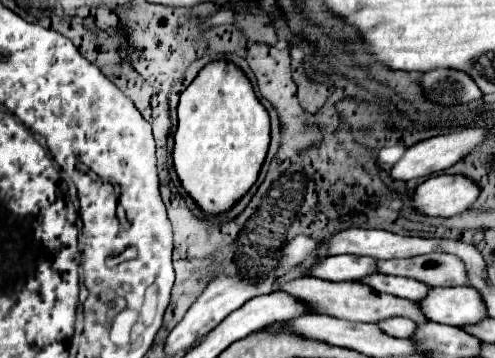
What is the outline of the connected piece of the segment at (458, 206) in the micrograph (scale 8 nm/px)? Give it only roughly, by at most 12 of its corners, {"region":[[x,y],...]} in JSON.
{"region":[[431,176],[409,196],[425,216],[451,218],[477,200],[465,176]]}

